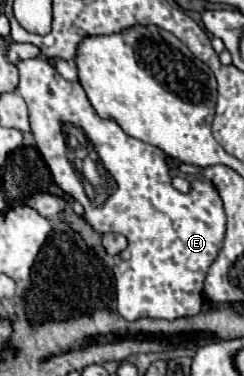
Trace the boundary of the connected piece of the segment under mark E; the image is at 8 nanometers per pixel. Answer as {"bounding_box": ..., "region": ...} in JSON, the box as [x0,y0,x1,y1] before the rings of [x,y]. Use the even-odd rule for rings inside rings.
{"bounding_box":[16,57,226,321],"region":[[[42,57],[20,59],[16,67],[20,71],[18,93],[28,105],[32,135],[56,185],[84,205],[84,217],[96,233],[122,233],[128,239],[126,249],[116,255],[114,265],[118,313],[126,321],[198,315],[204,303],[202,285],[208,267],[224,241],[222,223],[226,223],[226,215],[222,199],[216,195],[216,187],[208,181],[192,181],[186,195],[176,191],[172,187],[164,151],[126,135],[114,121],[100,119],[80,83],[62,79],[62,75]],[[64,123],[80,127],[88,135],[104,169],[116,181],[114,193],[100,205],[88,199],[81,177],[66,157]]]}

